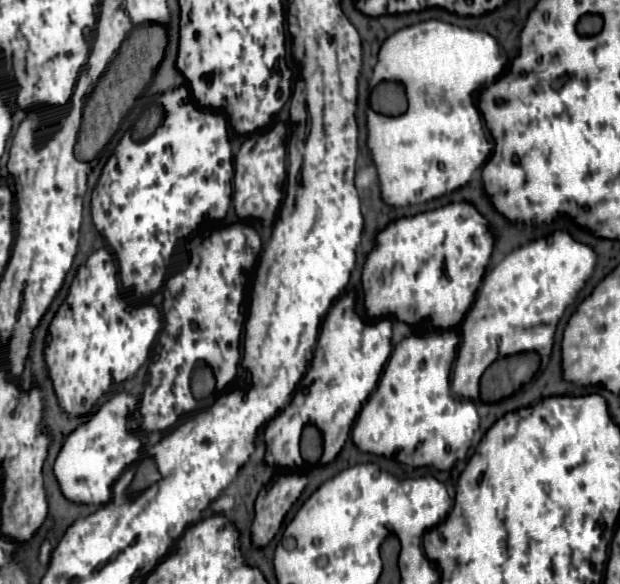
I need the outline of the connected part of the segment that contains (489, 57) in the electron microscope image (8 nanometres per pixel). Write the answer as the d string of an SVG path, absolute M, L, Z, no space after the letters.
M427 20L401 28L383 42L369 86L373 89L384 80L399 80L405 84L409 98L409 108L403 116L381 116L371 109L367 110L369 128L367 144L379 172L381 196L387 204L391 206L421 204L441 196L443 192L453 192L465 186L471 180L471 174L487 162L493 144L485 134L483 118L475 106L473 94L479 88L493 84L507 66L507 62L509 54L491 34L459 28L455 24L441 20Z

